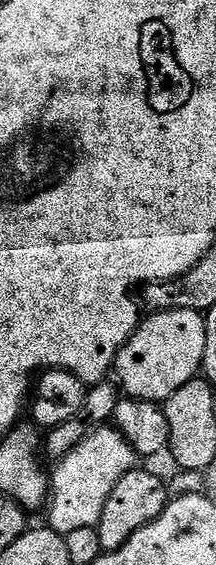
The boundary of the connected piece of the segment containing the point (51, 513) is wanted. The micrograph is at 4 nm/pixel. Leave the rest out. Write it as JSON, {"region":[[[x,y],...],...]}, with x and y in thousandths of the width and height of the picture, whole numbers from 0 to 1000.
{"region":[[[486,750],[431,759],[356,789],[329,791],[301,811],[255,819],[259,834],[231,839],[231,880],[213,890],[218,929],[259,945],[310,949],[361,942],[361,935],[440,935],[472,920],[472,906],[491,899],[491,885],[556,850],[639,825],[639,805],[611,788],[579,775],[560,775],[556,763]]]}

